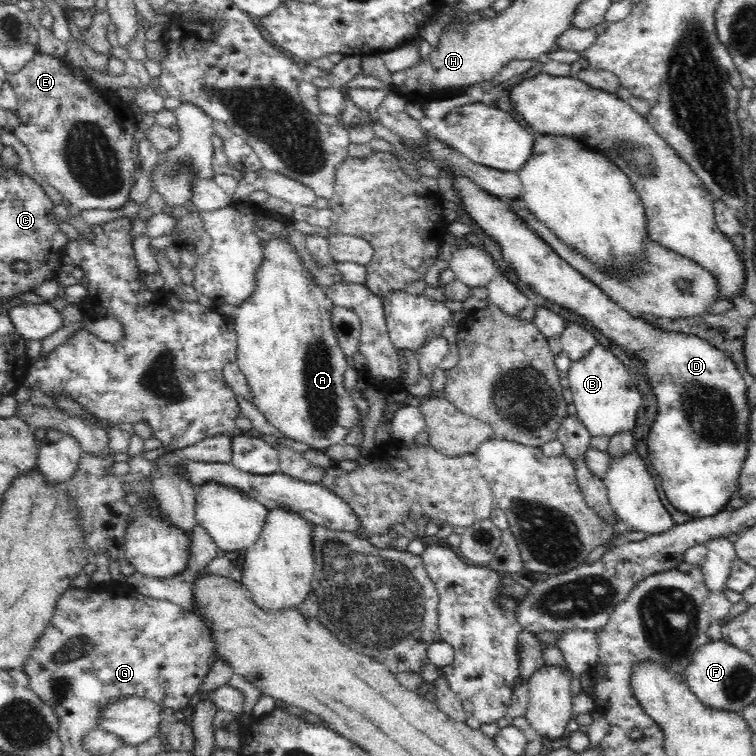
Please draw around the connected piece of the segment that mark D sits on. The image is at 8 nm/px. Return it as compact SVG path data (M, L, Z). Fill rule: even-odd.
M440 166L450 170L453 187L462 199L462 208L467 216L478 228L496 241L500 247L503 259L507 262L514 276L530 286L538 296L550 300L586 320L590 326L600 330L612 344L617 344L627 351L630 356L639 358L644 365L649 385L658 402L658 414L654 420L647 439L649 459L654 470L658 473L660 486L680 512L686 512L694 518L714 516L717 512L725 510L729 501L738 488L742 466L748 454L748 438L750 430L750 407L746 399L747 382L737 366L724 356L724 352L716 350L710 342L694 336L694 334L680 334L676 331L658 329L652 323L644 322L640 317L634 318L631 313L610 301L590 279L571 267L564 258L558 256L554 249L512 211L506 201L498 199L493 194L478 186L469 176L458 169Z

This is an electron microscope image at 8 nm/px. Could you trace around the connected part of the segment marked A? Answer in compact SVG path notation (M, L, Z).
M272 234L272 238L269 238L267 235L263 235L263 237L264 239L260 243L262 243L262 250L264 250L262 256L264 260L262 260L262 266L258 266L258 272L256 272L256 287L254 288L254 292L250 294L250 298L246 298L246 302L242 302L240 306L236 306L230 315L237 334L237 359L235 363L245 374L251 390L251 403L264 415L264 418L274 428L278 429L280 433L284 434L284 437L288 437L288 439L296 442L302 442L302 444L312 447L314 451L324 453L324 450L326 451L328 447L343 443L345 437L348 436L351 429L356 425L357 417L359 416L359 410L356 404L353 402L349 391L344 387L344 372L346 372L348 364L346 363L346 355L338 344L338 339L334 334L330 320L330 310L332 310L335 304L325 293L324 288L309 277L310 272L304 267L300 255L298 255L295 248L286 239L275 236L274 234Z

